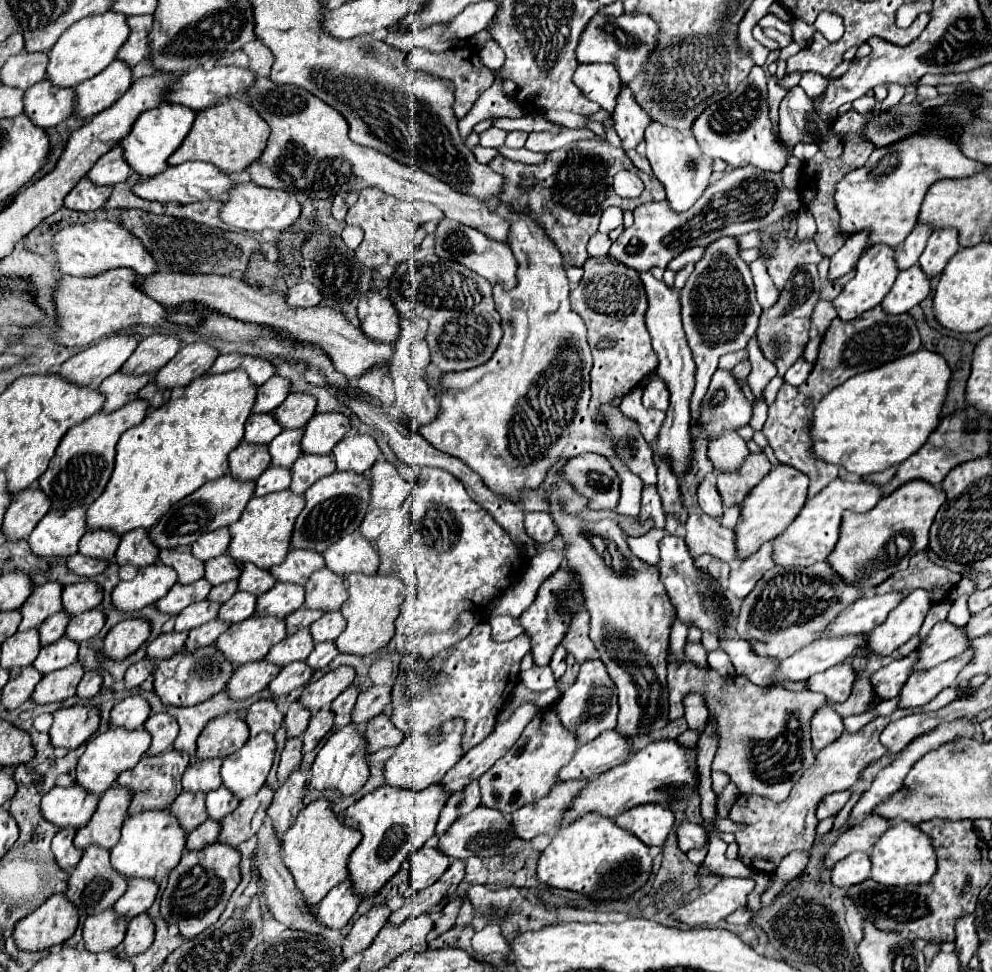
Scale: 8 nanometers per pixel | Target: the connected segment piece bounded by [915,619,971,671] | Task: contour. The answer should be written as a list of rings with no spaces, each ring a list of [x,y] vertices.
[[[939,621],[931,629],[929,637],[919,643],[919,663],[915,665],[915,671],[919,669],[931,669],[951,657],[957,657],[969,647],[971,639],[967,633],[963,633],[963,627],[953,625],[951,621]]]

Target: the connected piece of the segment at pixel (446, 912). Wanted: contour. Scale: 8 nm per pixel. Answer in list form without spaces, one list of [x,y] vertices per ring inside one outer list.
[[[455,895],[451,903],[445,905],[445,909],[437,915],[433,915],[433,921],[435,921],[435,931],[437,933],[445,933],[449,931],[453,925],[455,925],[455,919],[457,919],[457,913],[463,905],[463,897],[461,895]]]

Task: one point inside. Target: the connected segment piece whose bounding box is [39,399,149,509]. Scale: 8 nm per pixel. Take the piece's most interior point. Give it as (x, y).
(77, 475)

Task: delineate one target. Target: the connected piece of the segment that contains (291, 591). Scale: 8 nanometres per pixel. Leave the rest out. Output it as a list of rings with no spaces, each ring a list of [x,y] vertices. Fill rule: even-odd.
[[[275,583],[273,589],[257,597],[255,615],[259,617],[287,617],[303,605],[305,589],[291,583]]]

